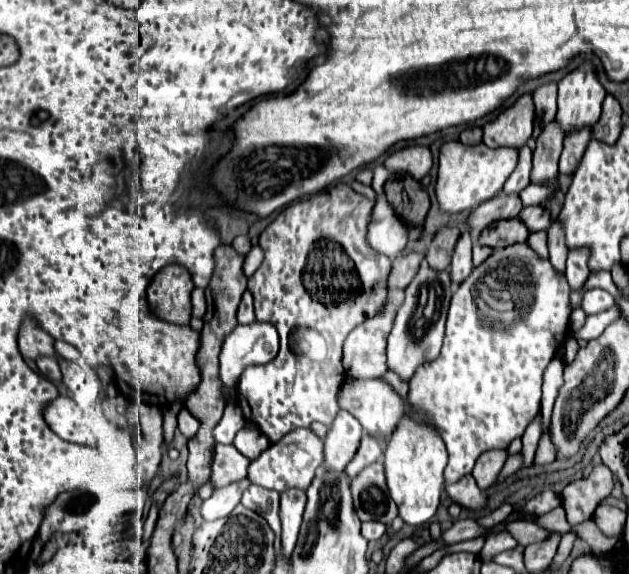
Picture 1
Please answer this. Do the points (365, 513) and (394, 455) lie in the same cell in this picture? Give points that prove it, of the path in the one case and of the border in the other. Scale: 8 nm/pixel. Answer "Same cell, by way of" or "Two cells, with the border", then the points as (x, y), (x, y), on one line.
Two cells, with the border (383, 460), (384, 473), (386, 483), (388, 486), (388, 491), (391, 495), (391, 498), (395, 501), (395, 504), (397, 505), (398, 515)

